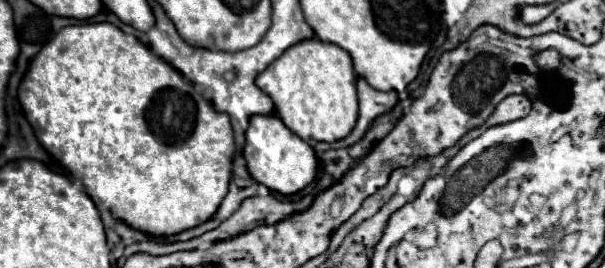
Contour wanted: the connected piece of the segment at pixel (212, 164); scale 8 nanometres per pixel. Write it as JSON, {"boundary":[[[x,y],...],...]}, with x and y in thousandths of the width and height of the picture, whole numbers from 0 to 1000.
{"boundary":[[[144,82],[101,104],[101,112],[91,127],[91,142],[88,142],[84,157],[78,157],[78,164],[68,179],[68,194],[51,224],[48,261],[45,261],[45,276],[41,276],[38,306],[35,306],[35,321],[31,321],[31,381],[35,381],[35,396],[38,396],[38,418],[41,418],[45,448],[48,448],[48,463],[55,470],[55,485],[58,485],[58,500],[61,500],[61,522],[71,537],[74,560],[84,575],[89,597],[84,608],[84,623],[89,604],[96,604],[96,612],[104,627],[111,627],[111,634],[114,634],[114,649],[121,657],[121,672],[127,672],[127,679],[134,679],[134,687],[137,687],[140,716],[165,787],[180,784],[190,813],[203,821],[203,828],[207,828],[207,836],[213,836],[217,851],[236,858],[236,866],[243,866],[243,873],[250,873],[250,881],[283,881],[283,873],[293,873],[293,866],[302,866],[302,858],[322,851],[322,843],[329,843],[329,836],[342,828],[342,821],[359,791],[362,761],[369,754],[369,739],[372,739],[372,724],[375,724],[375,694],[379,694],[379,664],[382,664],[382,590],[385,590],[385,560],[388,560],[388,537],[385,537],[385,485],[382,485],[382,463],[379,463],[379,433],[375,433],[375,425],[369,425],[369,418],[359,418],[359,410],[349,396],[349,381],[345,381],[345,373],[339,373],[339,366],[336,366],[336,351],[332,351],[332,343],[326,343],[326,336],[319,328],[319,313],[316,313],[316,306],[312,306],[312,299],[309,299],[296,261],[289,261],[279,231],[273,231],[269,216],[256,209],[256,201],[253,201],[240,164],[233,164],[223,134],[200,119],[193,97],[187,97],[183,86]]]}

